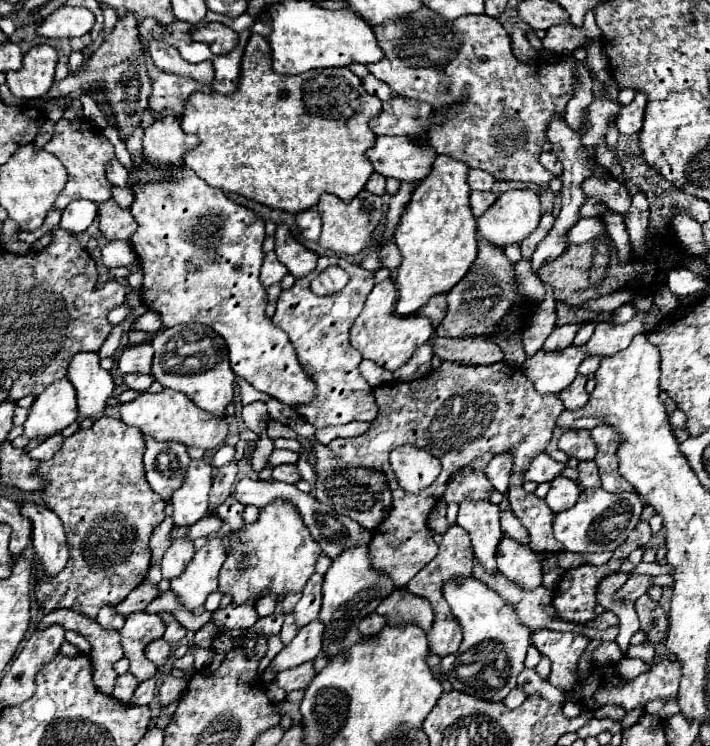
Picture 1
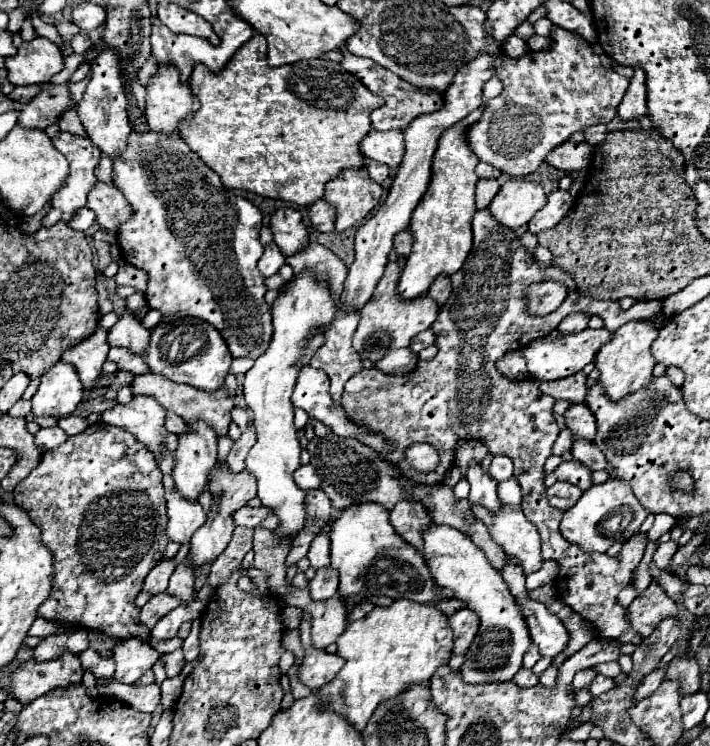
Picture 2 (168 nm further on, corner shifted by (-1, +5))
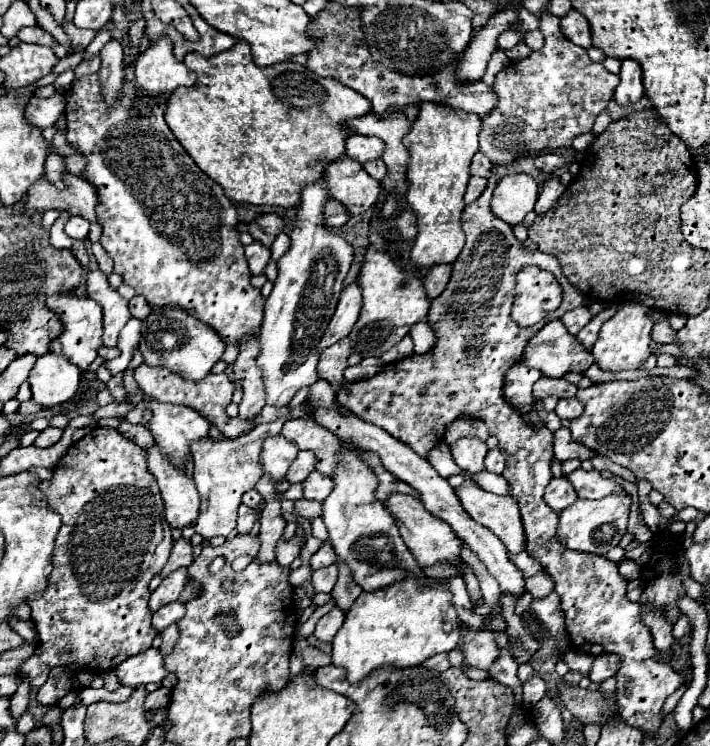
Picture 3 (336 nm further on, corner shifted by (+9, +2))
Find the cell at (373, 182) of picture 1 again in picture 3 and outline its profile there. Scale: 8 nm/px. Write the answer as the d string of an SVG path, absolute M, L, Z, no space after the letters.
M378 159L376 163L366 163L364 169L366 169L368 175L370 175L372 179L376 179L376 181L382 181L382 179L388 175L388 169L386 169L386 165L384 165L382 159Z

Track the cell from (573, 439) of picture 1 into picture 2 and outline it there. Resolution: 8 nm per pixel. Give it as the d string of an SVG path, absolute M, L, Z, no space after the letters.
M570 404L564 418L566 418L566 426L572 430L572 436L582 436L582 438L594 440L596 420L586 404Z

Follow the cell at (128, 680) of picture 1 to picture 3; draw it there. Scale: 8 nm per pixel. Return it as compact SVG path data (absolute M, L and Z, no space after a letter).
M146 649L138 655L132 655L124 659L116 669L116 677L122 685L136 687L136 685L146 685L146 683L160 683L166 677L164 661L158 653L158 649Z

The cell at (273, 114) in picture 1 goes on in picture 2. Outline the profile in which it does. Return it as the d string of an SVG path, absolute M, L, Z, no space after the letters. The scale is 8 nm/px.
M256 34L252 36L252 40L248 40L230 60L226 70L214 74L210 72L204 64L196 64L196 76L192 72L190 76L190 84L192 90L196 92L202 108L198 112L192 112L190 116L186 116L186 120L182 120L182 128L178 130L180 136L184 138L184 142L222 178L222 182L228 188L236 188L236 190L248 190L266 198L278 198L278 200L286 200L286 202L294 202L298 206L308 206L314 204L316 200L320 200L324 196L324 186L328 180L336 178L344 168L360 168L364 166L364 156L360 154L360 142L362 138L370 132L372 124L370 124L370 114L372 110L376 110L378 106L384 104L382 96L372 94L360 80L356 80L356 76L352 76L350 72L346 72L338 62L326 62L322 58L312 58L312 60L300 60L294 64L286 64L286 66L278 66L278 68L270 68L268 60L266 60L266 38Z

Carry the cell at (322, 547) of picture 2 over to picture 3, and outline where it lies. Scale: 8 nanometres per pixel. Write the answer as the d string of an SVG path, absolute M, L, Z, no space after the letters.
M322 543L322 547L310 557L310 567L316 571L316 569L332 565L334 561L336 561L336 555L332 555L332 545L330 543Z

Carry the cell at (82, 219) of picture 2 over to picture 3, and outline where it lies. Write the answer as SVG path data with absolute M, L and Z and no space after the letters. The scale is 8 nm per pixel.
M70 217L68 223L66 223L66 233L72 239L86 239L88 237L88 229L90 229L90 223L84 217Z

